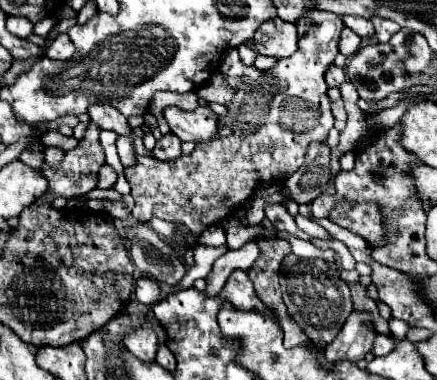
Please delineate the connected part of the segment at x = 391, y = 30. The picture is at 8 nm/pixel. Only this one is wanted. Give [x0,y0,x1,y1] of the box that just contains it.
[371,18,401,44]

